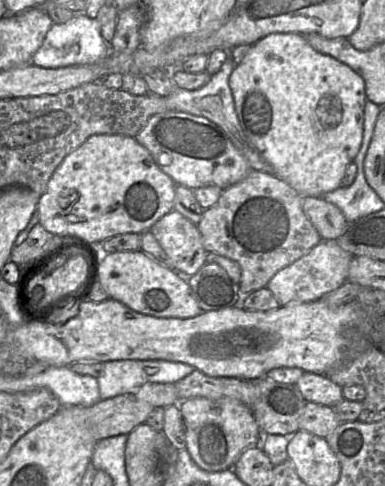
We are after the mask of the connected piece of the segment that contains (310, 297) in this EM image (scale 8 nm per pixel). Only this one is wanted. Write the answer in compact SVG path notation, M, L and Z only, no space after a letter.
M321 240L307 254L279 270L270 279L267 288L281 306L319 300L347 280L352 257L338 245L336 240Z

